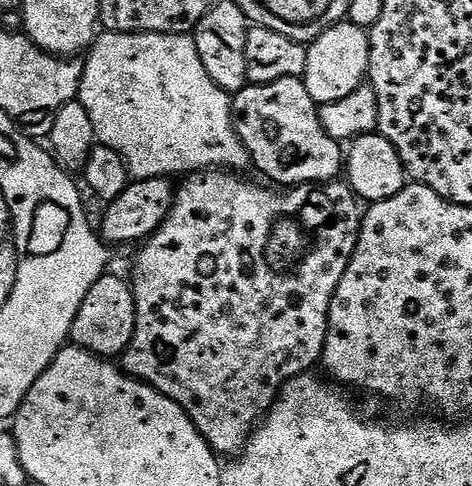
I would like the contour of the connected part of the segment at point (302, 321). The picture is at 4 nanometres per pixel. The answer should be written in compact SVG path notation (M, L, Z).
M203 171L201 173L189 174L189 176L181 182L183 185L179 184L177 186L174 195L174 206L168 215L168 219L154 234L152 234L151 237L146 238L144 244L139 248L143 249L139 251L138 258L134 261L135 273L134 277L132 276L132 288L134 291L134 304L136 305L136 328L134 329L132 339L128 343L128 347L122 352L120 358L120 368L123 369L127 375L134 377L137 381L146 382L146 384L151 385L153 389L160 391L164 395L168 395L168 399L172 399L176 402L177 405L179 405L179 407L190 416L192 423L200 431L200 435L210 444L210 448L219 455L225 455L225 453L230 453L229 455L237 455L241 453L243 447L250 442L250 436L253 435L256 428L255 422L259 419L265 418L267 412L273 409L274 403L277 401L278 394L281 393L282 388L284 388L293 377L299 377L301 373L311 372L311 370L315 368L313 365L317 366L319 362L321 362L324 343L326 342L326 336L328 335L330 304L336 295L336 287L340 287L340 279L344 279L344 271L348 271L348 263L356 251L358 233L362 229L362 218L364 216L364 209L360 204L359 198L354 196L353 189L351 189L349 184L342 179L329 181L326 184L299 185L297 187L287 188L285 192L282 192L274 187L268 187L270 189L265 189L264 186L257 185L254 181L245 181L242 177L245 176L239 175L234 171Z

